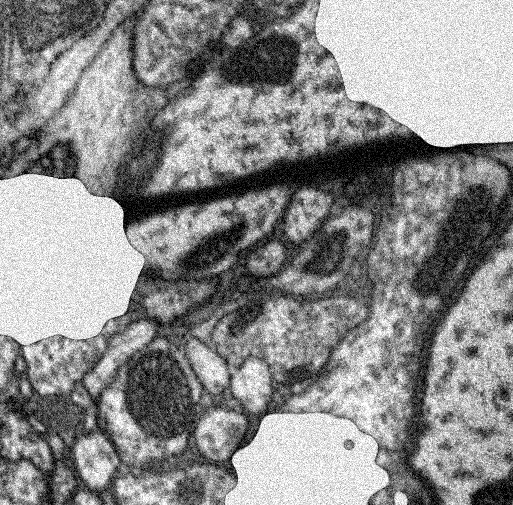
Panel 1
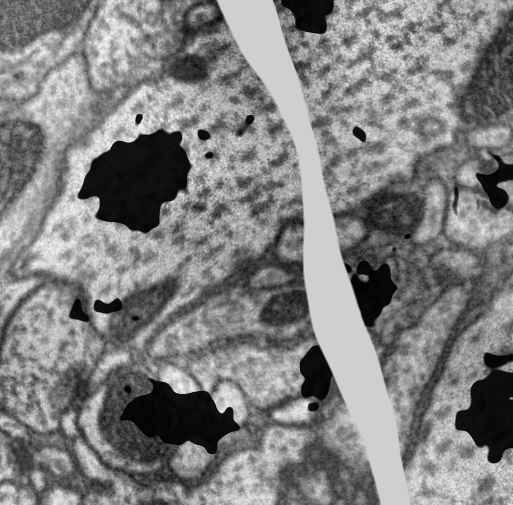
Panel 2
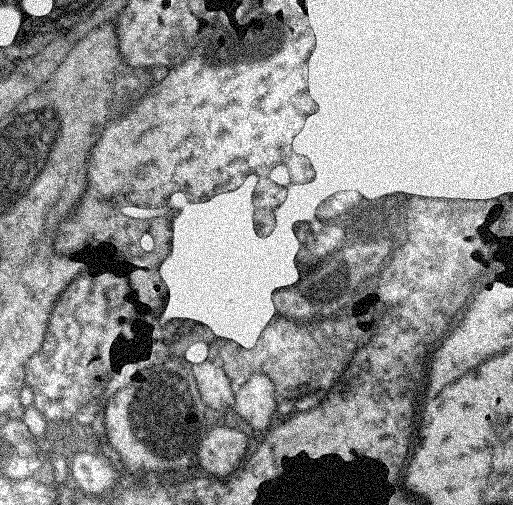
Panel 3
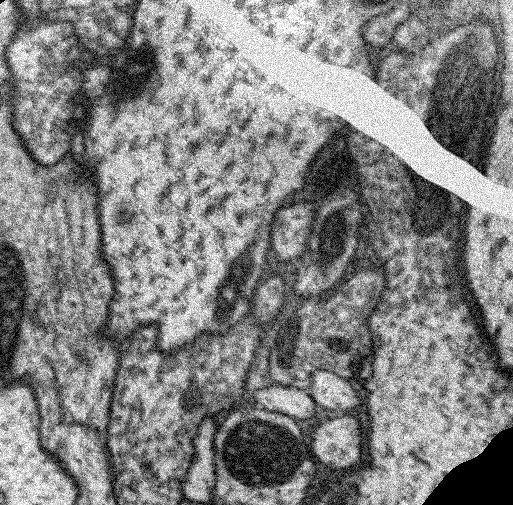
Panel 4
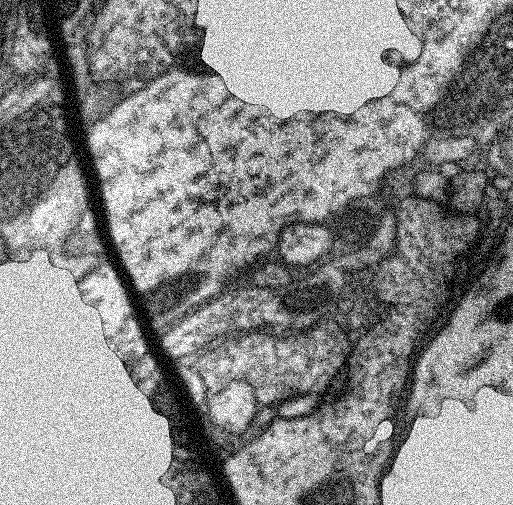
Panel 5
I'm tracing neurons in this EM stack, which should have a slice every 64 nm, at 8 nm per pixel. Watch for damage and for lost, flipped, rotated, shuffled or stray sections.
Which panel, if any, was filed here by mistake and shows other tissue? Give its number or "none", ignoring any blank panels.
none

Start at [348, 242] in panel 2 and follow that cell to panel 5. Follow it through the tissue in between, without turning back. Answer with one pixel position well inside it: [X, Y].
[301, 244]

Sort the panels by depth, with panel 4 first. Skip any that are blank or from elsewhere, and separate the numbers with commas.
4, 1, 3, 5, 2

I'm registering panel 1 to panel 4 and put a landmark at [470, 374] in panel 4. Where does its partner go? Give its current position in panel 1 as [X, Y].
[386, 448]

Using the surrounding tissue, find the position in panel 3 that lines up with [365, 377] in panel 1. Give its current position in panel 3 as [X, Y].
[370, 394]

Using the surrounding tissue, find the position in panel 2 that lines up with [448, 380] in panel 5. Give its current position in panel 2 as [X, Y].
[480, 370]

